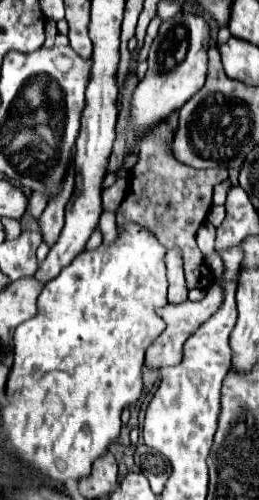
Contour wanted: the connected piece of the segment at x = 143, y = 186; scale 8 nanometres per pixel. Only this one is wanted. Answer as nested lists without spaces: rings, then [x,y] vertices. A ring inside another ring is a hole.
[[[175,117],[161,123],[155,131],[139,143],[139,161],[131,169],[131,185],[127,197],[117,213],[117,227],[123,223],[139,219],[139,225],[149,225],[157,235],[159,243],[167,249],[177,247],[183,253],[183,269],[187,289],[207,287],[207,275],[213,275],[211,269],[205,269],[203,257],[195,243],[195,233],[207,219],[211,209],[211,197],[215,183],[227,179],[227,169],[193,169],[189,165],[179,163],[171,153],[171,141],[175,135]],[[191,219],[193,219],[193,235],[191,235]]]

